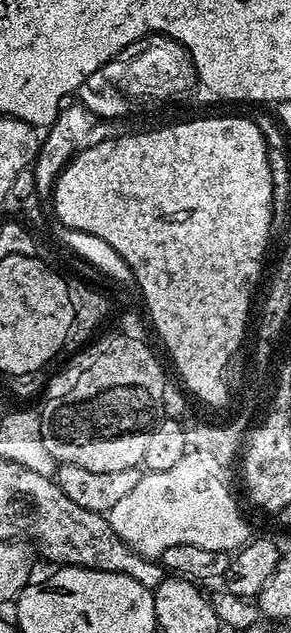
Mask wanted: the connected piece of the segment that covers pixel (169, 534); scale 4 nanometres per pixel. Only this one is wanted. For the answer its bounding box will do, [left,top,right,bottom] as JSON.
[108,451,251,559]

